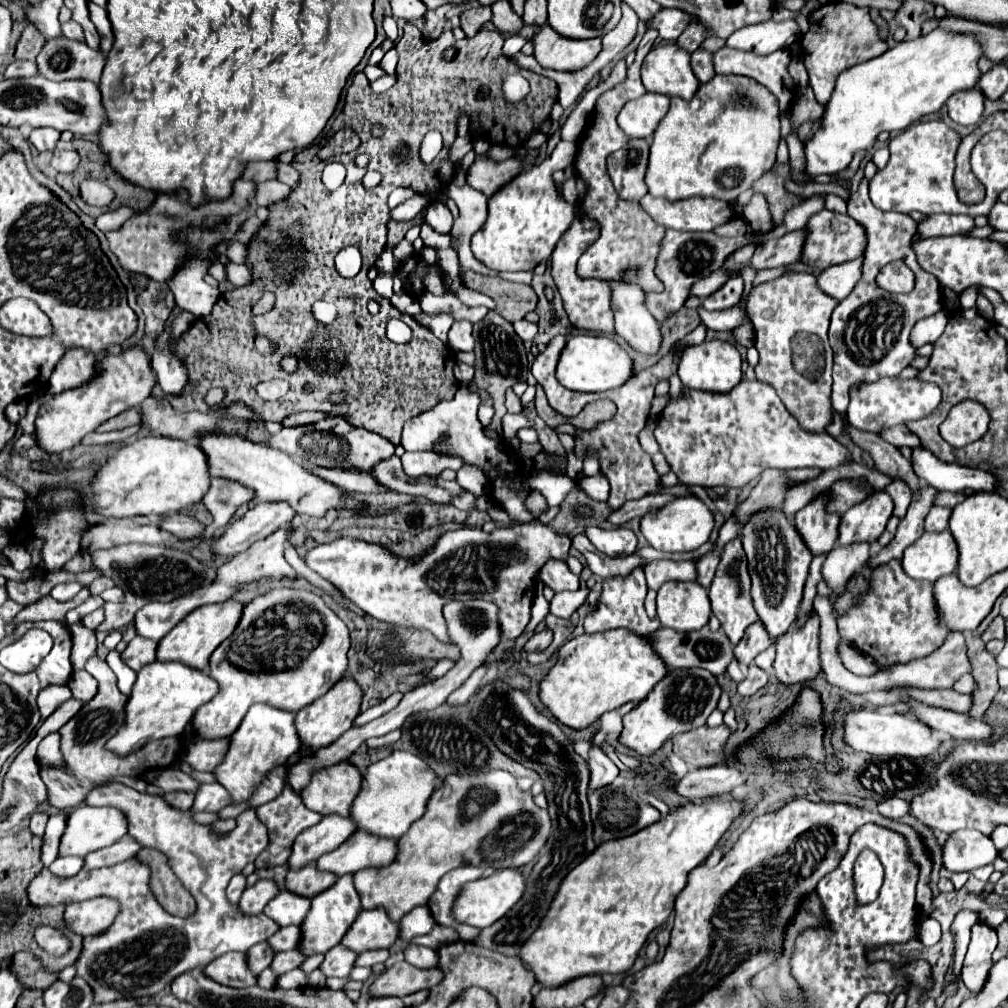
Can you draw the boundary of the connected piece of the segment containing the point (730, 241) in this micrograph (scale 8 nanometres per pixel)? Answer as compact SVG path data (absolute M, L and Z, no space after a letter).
M666 230L662 244L660 244L660 252L658 252L658 260L656 260L656 276L662 280L664 284L664 292L650 292L646 294L646 308L652 312L652 316L656 320L664 320L670 312L678 310L684 306L686 298L690 296L690 288L696 280L706 278L710 272L714 272L716 268L722 266L724 258L734 252L738 246L756 242L756 236L746 234L742 238L720 238L712 232L678 232L678 230Z

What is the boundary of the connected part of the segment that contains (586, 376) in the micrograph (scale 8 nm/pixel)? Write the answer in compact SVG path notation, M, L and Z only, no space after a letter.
M580 334L580 336L568 338L568 344L562 350L562 356L556 368L556 378L560 380L560 384L564 384L570 390L606 392L626 384L626 380L632 378L632 368L634 368L634 360L628 356L626 350L622 350L616 338Z

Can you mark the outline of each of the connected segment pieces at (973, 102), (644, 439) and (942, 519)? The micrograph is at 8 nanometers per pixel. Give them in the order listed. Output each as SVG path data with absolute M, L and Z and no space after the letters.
M972 88L970 92L956 92L948 100L948 114L956 124L970 126L978 124L984 110L984 96L978 92L978 88Z
M654 418L652 422L648 422L646 428L640 432L640 444L642 444L644 452L648 452L648 454L656 454L656 452L660 452L658 442L654 440L654 426L658 426L658 418Z
M934 506L934 508L928 512L926 520L924 520L926 532L942 532L942 530L946 530L946 528L948 528L950 512L952 512L952 510L948 510L948 508Z

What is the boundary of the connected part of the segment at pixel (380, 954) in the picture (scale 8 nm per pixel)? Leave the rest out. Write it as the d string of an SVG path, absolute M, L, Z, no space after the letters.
M368 950L358 954L356 966L374 966L374 964L386 962L386 958L388 958L388 950Z

